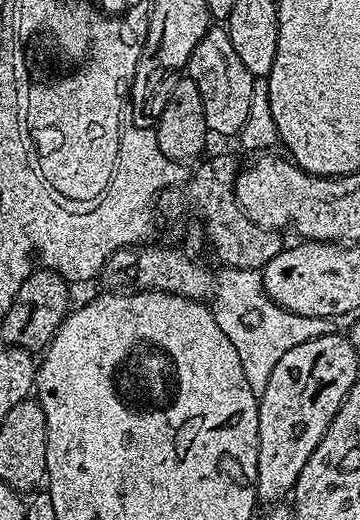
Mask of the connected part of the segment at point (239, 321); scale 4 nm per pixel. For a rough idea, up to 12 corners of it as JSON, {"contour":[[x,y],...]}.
{"contour":[[224,267],[215,321],[265,394],[293,346],[332,335],[325,316],[274,304],[262,271]]}

